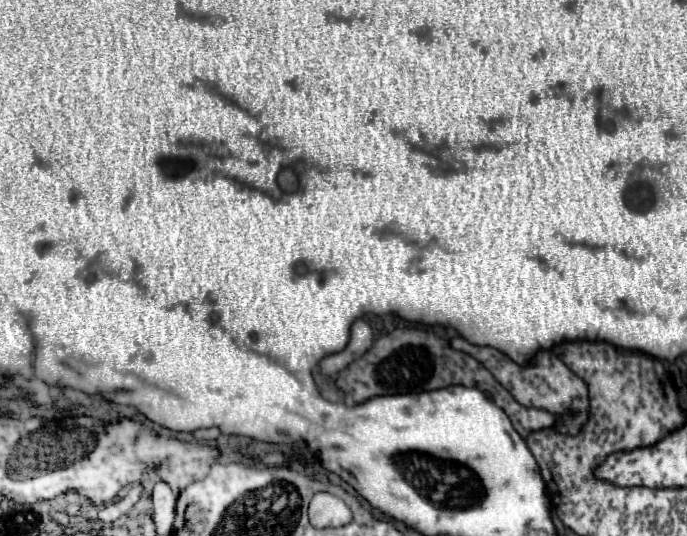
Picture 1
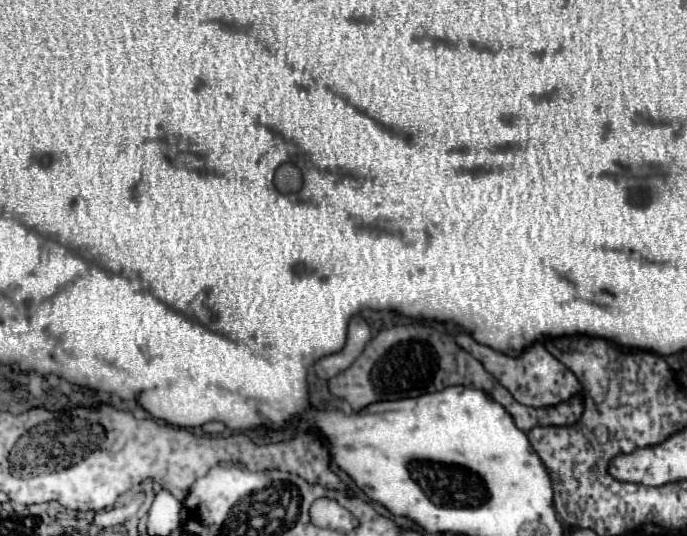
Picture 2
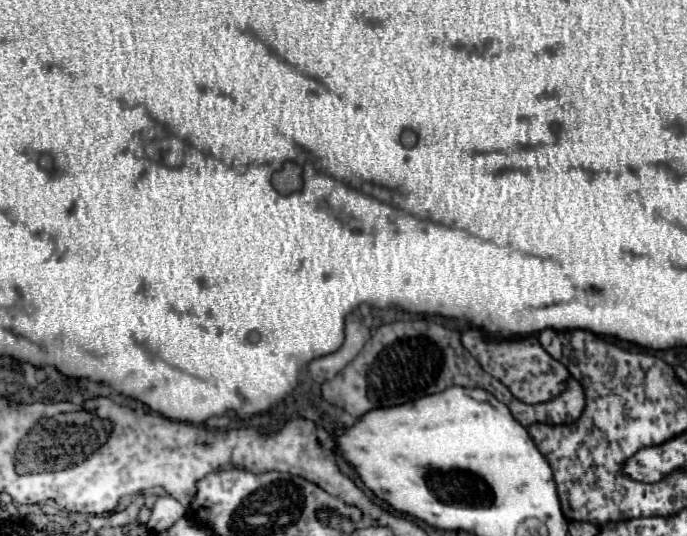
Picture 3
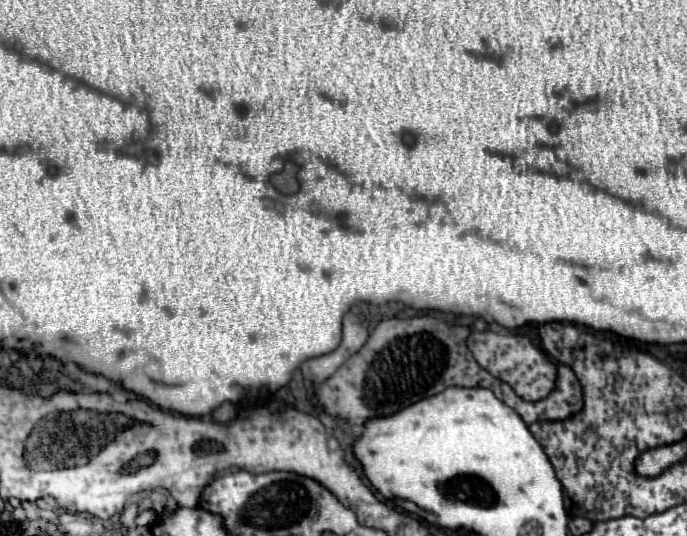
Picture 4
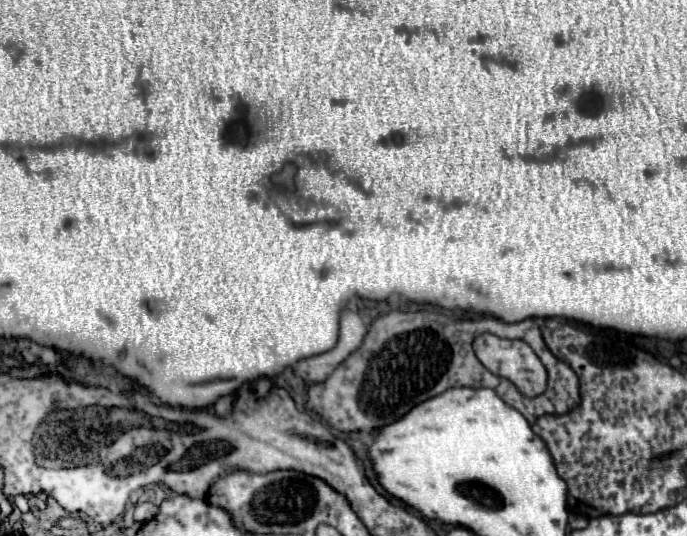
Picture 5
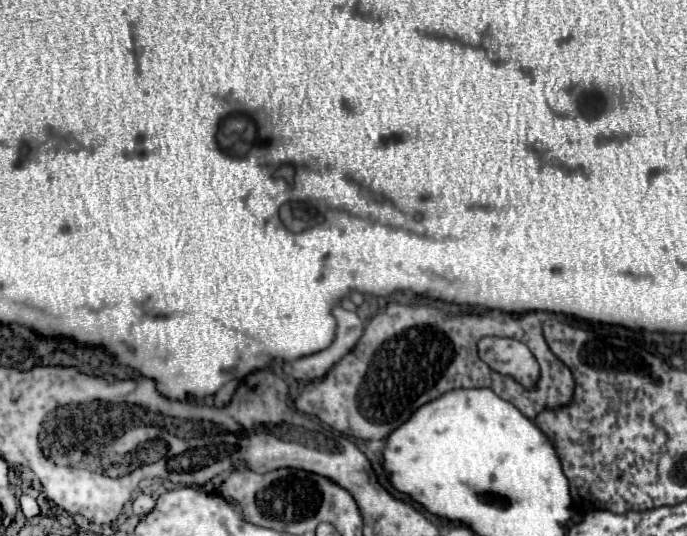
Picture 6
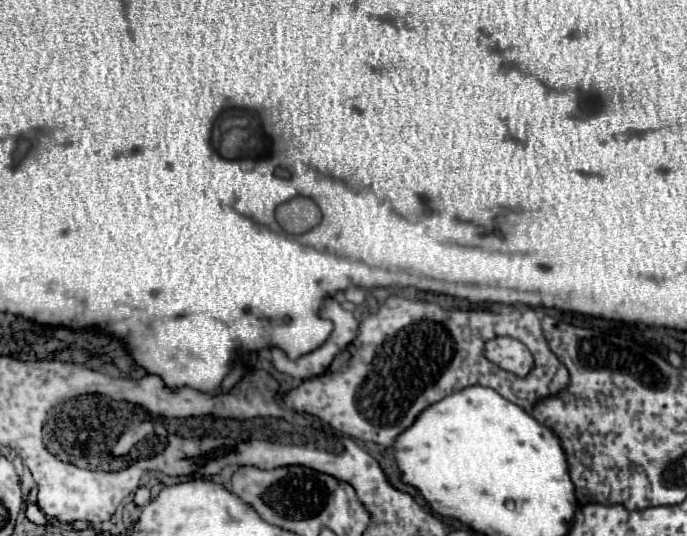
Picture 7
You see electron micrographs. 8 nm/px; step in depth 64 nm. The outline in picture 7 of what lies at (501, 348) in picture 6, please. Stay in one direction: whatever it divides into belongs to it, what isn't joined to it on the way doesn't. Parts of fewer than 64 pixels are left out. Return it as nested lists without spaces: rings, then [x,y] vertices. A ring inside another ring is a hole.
[[[514,338],[490,340],[486,344],[486,358],[518,376],[526,376],[534,366],[530,350],[520,340],[514,340]]]

